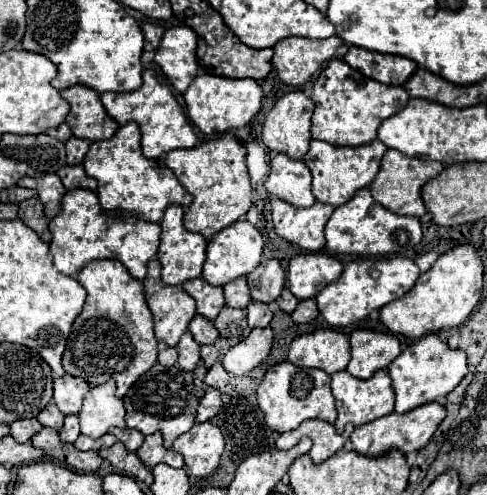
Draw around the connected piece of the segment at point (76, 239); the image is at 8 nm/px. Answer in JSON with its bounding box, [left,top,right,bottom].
[49,188,161,280]

